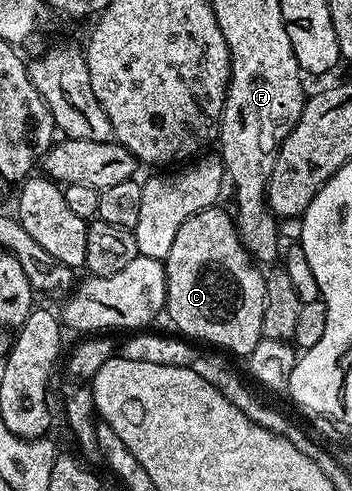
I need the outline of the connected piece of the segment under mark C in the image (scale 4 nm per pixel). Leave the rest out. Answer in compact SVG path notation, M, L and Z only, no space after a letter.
M211 207L196 211L194 215L185 219L176 231L176 237L172 240L172 247L164 258L166 266L166 307L164 310L165 316L170 316L170 321L183 333L186 337L195 337L198 341L207 341L210 345L219 345L222 349L227 349L230 353L235 353L236 356L242 359L249 358L250 353L256 347L256 343L262 341L262 324L264 323L264 303L266 302L266 273L261 269L259 262L251 257L250 252L244 247L244 243L238 234L238 226L235 225L233 216L229 212L226 213L219 207Z

